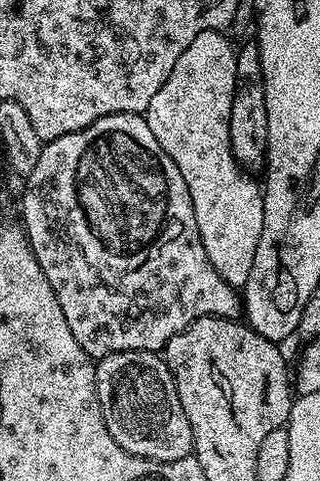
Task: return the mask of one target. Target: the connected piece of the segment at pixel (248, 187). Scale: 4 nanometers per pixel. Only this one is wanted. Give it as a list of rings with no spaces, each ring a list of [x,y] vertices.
[[[203,31],[179,55],[171,75],[159,91],[155,91],[151,103],[147,103],[143,114],[151,135],[159,139],[159,147],[171,155],[187,191],[191,195],[191,207],[195,211],[195,223],[199,227],[199,239],[203,239],[203,251],[211,259],[211,267],[223,275],[223,279],[234,287],[243,287],[251,275],[251,263],[255,263],[255,247],[259,247],[259,235],[263,235],[263,203],[265,195],[260,184],[239,167],[231,151],[231,99],[235,99],[235,63],[237,49],[221,31]]]

